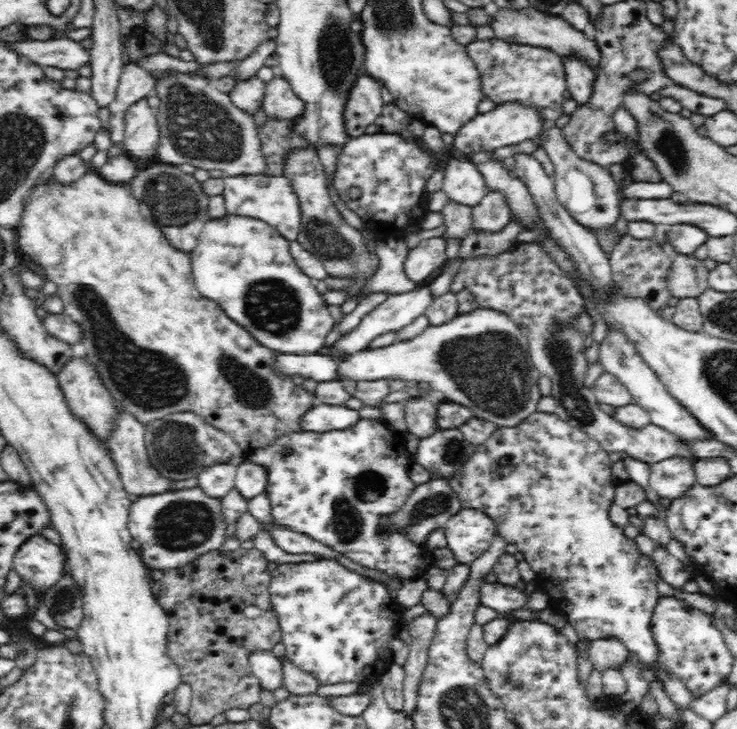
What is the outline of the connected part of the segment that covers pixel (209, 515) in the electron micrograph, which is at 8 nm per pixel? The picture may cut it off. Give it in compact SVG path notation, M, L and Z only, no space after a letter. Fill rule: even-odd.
M199 486L131 497L128 528L133 538L140 542L139 552L143 562L156 572L162 572L191 564L218 548L225 540L226 528L219 510L220 500L206 495Z

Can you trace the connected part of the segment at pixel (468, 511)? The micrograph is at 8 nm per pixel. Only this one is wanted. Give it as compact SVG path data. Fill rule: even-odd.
M462 507L448 517L444 528L448 548L462 564L476 560L488 550L496 532L494 519L480 507Z

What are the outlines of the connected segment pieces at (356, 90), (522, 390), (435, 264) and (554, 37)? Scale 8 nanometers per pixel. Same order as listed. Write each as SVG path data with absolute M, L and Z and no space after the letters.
M369 75L362 76L349 94L346 122L354 137L363 135L370 124L383 112L386 105L382 100L382 85Z
M478 304L470 310L459 311L454 318L446 322L428 325L422 333L410 340L393 342L391 345L372 350L364 348L352 352L340 364L339 374L342 373L356 380L392 377L428 382L430 388L444 394L445 400L471 406L475 417L494 422L499 427L514 426L520 419L532 414L536 411L536 404L542 396L537 385L541 374L528 355L524 330L506 313Z
M436 236L423 239L415 248L409 249L404 267L410 279L422 283L447 260L446 239L443 236Z
M491 6L484 7L485 14L488 14L487 26L492 28L496 38L504 39L508 42L517 42L520 44L529 44L532 46L545 46L552 49L555 53L562 56L564 53L580 53L584 55L592 66L599 59L599 49L596 43L589 40L583 31L572 28L566 20L557 15L550 15L533 7L524 6L524 8L513 8L512 6Z

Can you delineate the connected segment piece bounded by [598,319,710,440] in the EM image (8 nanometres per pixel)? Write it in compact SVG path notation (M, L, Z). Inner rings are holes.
M610 319L605 323L604 338L598 344L598 358L603 366L603 372L615 376L620 381L620 384L623 384L632 393L634 403L640 405L650 414L651 424L668 430L668 433L674 434L678 438L682 438L682 440L710 437L697 425L696 420L684 406L668 392L656 371L644 360L642 353L636 347L636 343L630 339L626 329L622 327L622 323L612 323Z

